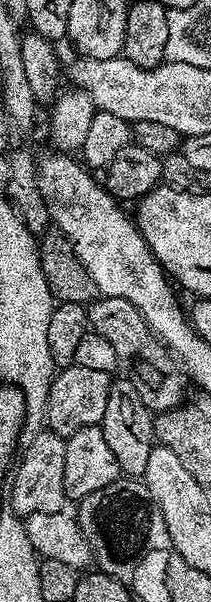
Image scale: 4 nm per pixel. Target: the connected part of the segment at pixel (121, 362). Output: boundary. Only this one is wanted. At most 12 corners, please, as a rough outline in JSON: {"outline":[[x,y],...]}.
{"outline":[[131,300],[88,303],[92,333],[150,412],[186,401],[187,375]]}

